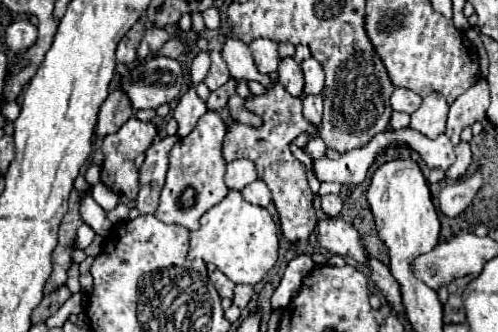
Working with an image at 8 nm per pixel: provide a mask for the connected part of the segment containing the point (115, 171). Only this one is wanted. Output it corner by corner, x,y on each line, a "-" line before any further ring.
131,116
115,134
105,136
105,140
101,144
101,152
105,154
105,162
101,168
101,182
107,188
111,188
115,194
125,194
133,202
137,198
137,192
139,192
139,172
135,166
135,158
151,146
155,136
157,136
155,124
153,122
141,122
135,116

